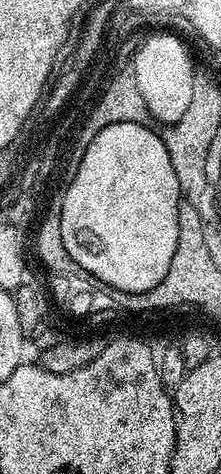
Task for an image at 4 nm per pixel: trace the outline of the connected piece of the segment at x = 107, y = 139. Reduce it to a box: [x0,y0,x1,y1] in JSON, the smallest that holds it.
[65,122,182,293]

